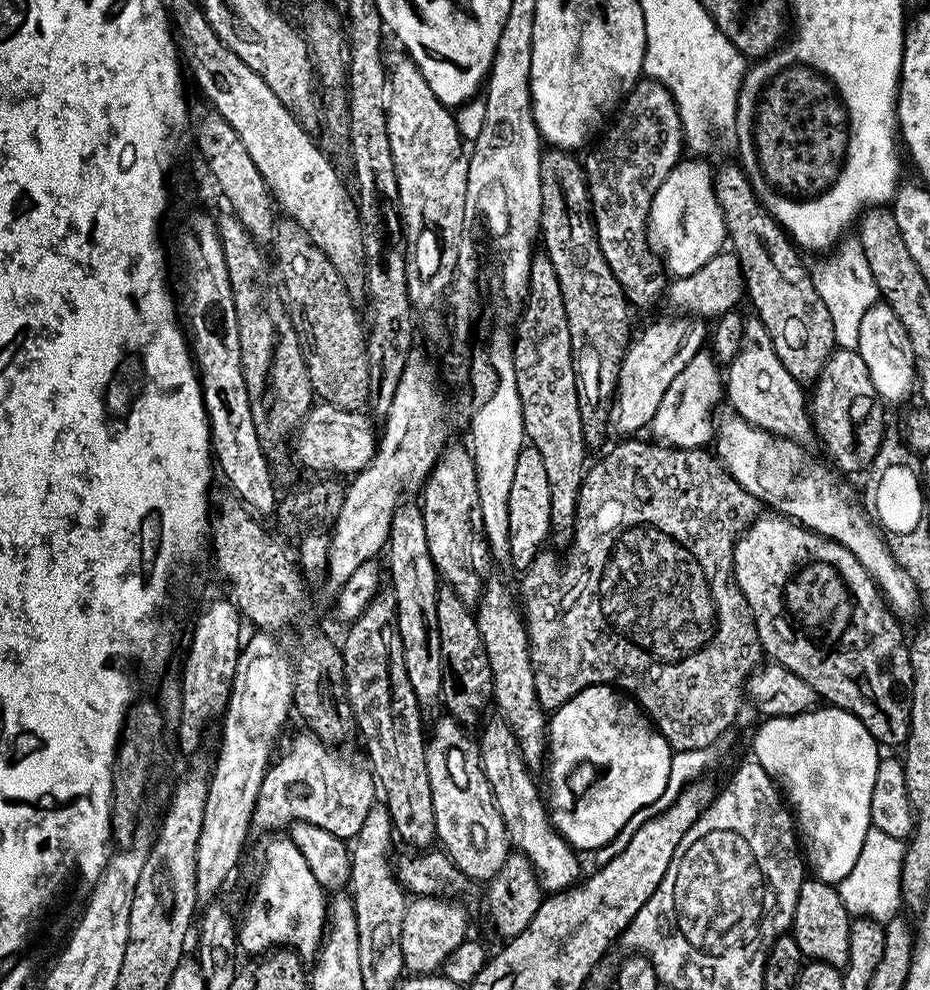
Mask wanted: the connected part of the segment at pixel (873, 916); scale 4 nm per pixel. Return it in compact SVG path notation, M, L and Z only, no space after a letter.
M871 827L866 834L866 842L862 842L862 854L858 854L858 862L854 862L854 870L842 878L838 891L849 914L856 918L876 920L887 925L902 908L900 899L900 879L902 878L902 862L906 844L901 837L891 836L882 830Z

